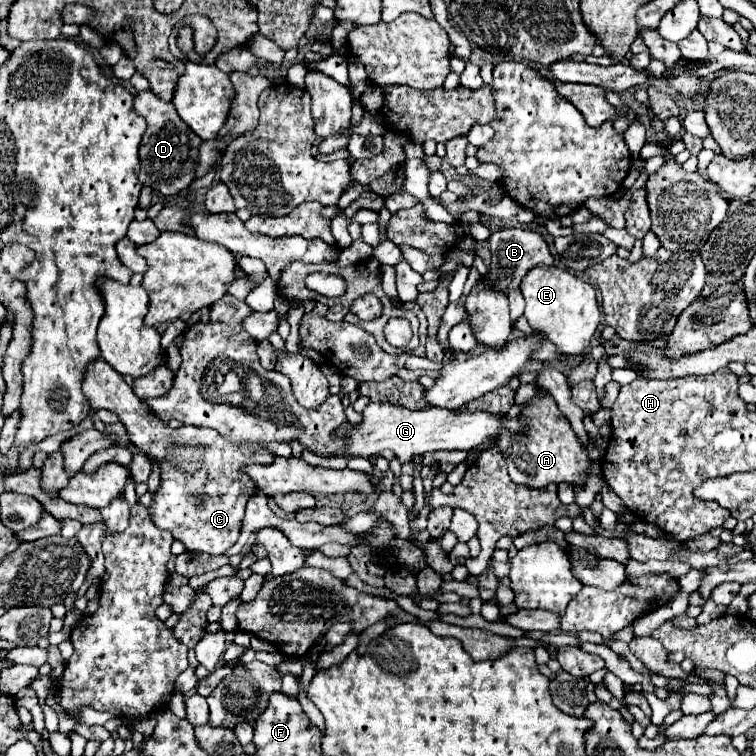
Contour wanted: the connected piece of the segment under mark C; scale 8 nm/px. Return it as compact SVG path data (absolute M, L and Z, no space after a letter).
M102 359L88 367L82 391L92 409L108 409L116 413L126 427L130 437L128 441L144 451L150 461L158 461L160 487L148 509L154 525L170 531L174 539L186 547L186 551L222 555L230 549L238 541L246 503L258 493L256 483L242 471L242 467L252 463L270 465L274 463L274 453L260 445L234 447L214 429L206 427L182 425L180 429L170 429L150 411L144 399L134 395L122 375L118 375L118 371Z

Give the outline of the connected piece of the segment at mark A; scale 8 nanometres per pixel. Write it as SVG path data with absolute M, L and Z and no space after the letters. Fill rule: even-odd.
M520 385L516 391L516 403L526 403L520 419L526 423L524 435L502 435L496 443L508 465L508 473L514 483L528 485L532 489L548 487L550 483L568 483L572 489L584 487L588 477L590 459L584 445L578 441L568 419L556 407L552 395L536 397L536 385Z

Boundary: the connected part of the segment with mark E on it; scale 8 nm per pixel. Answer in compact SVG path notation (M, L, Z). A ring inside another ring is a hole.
M538 265L526 273L520 283L520 291L526 301L524 317L536 333L552 341L556 345L556 351L562 355L586 353L602 319L602 311L596 301L596 291L590 283L578 279L566 269Z

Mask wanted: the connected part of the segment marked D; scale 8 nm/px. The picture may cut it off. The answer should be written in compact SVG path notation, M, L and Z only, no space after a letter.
M152 91L136 93L134 111L142 115L148 125L148 131L142 135L140 143L138 179L142 179L142 183L154 193L160 193L164 197L172 197L180 191L186 191L194 181L194 167L198 163L198 149L202 145L202 139L198 139L198 135L194 135L190 127L186 127L172 103L164 103Z

